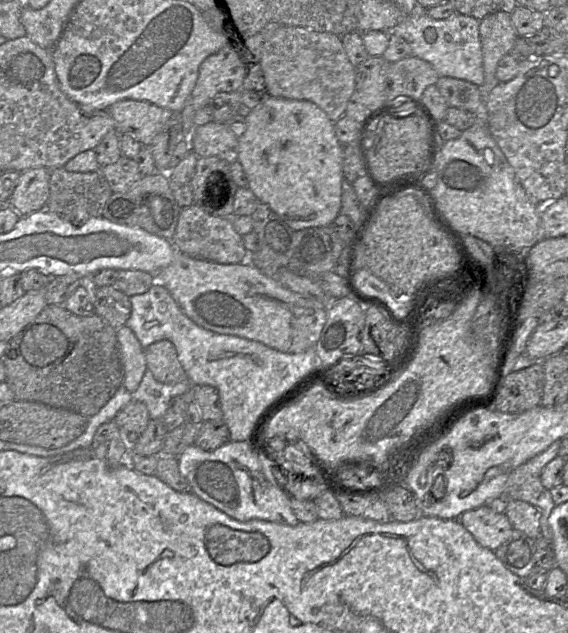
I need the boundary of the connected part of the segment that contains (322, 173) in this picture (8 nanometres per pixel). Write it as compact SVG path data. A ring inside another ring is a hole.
M263 94L261 103L246 116L246 131L239 136L238 158L248 178L248 187L259 202L267 204L293 231L329 226L341 209L343 145L332 122L315 103L276 98Z

